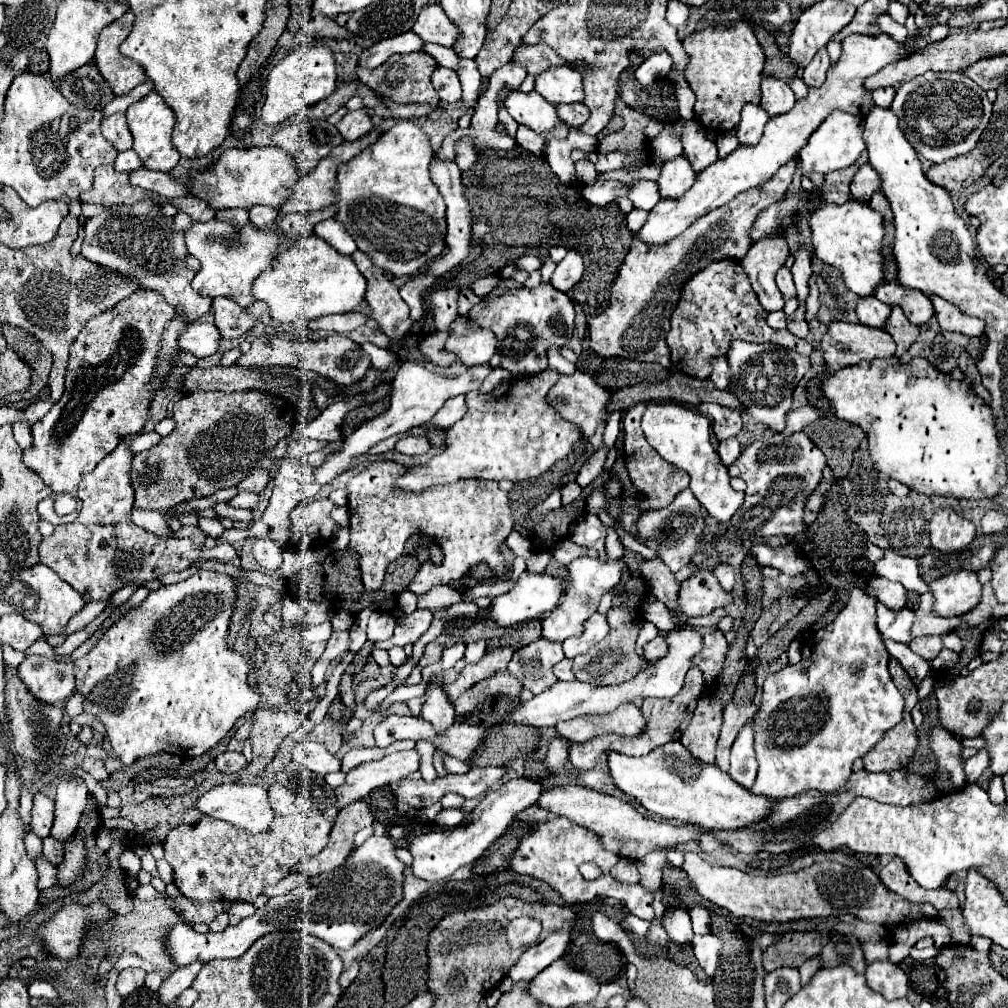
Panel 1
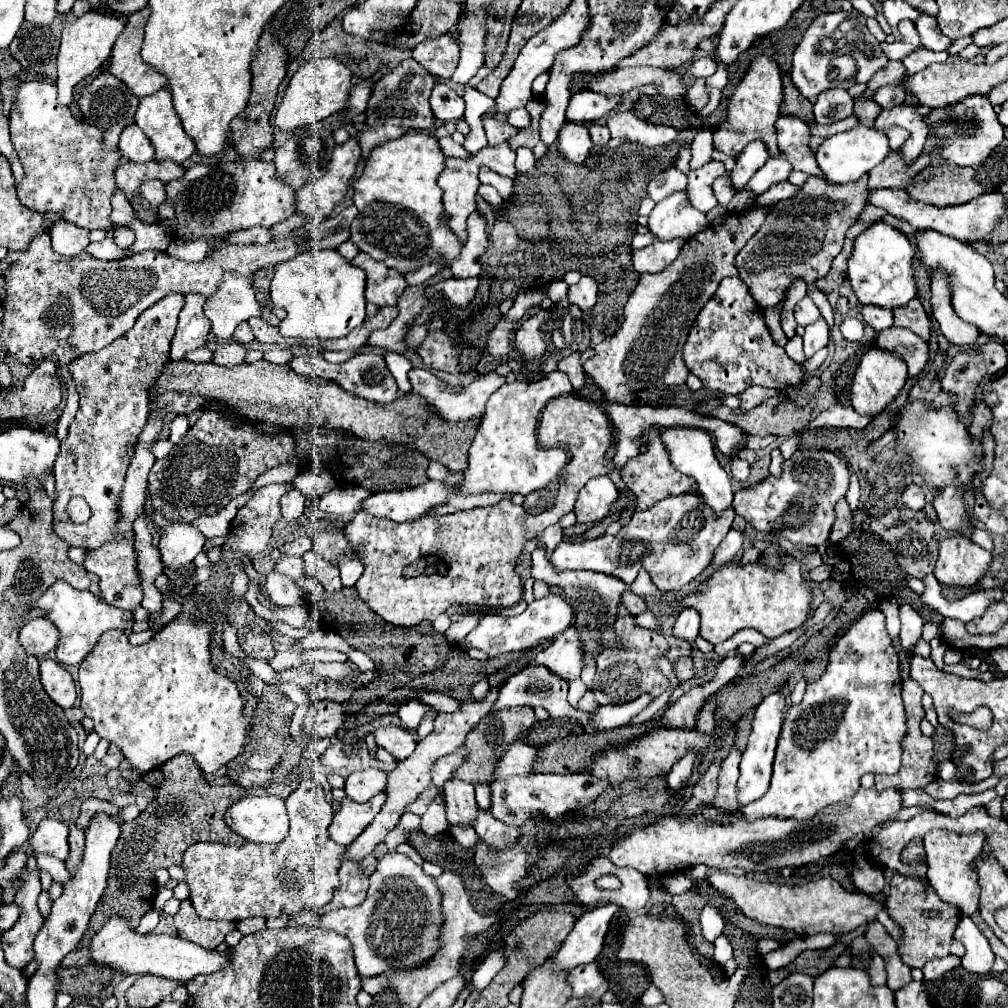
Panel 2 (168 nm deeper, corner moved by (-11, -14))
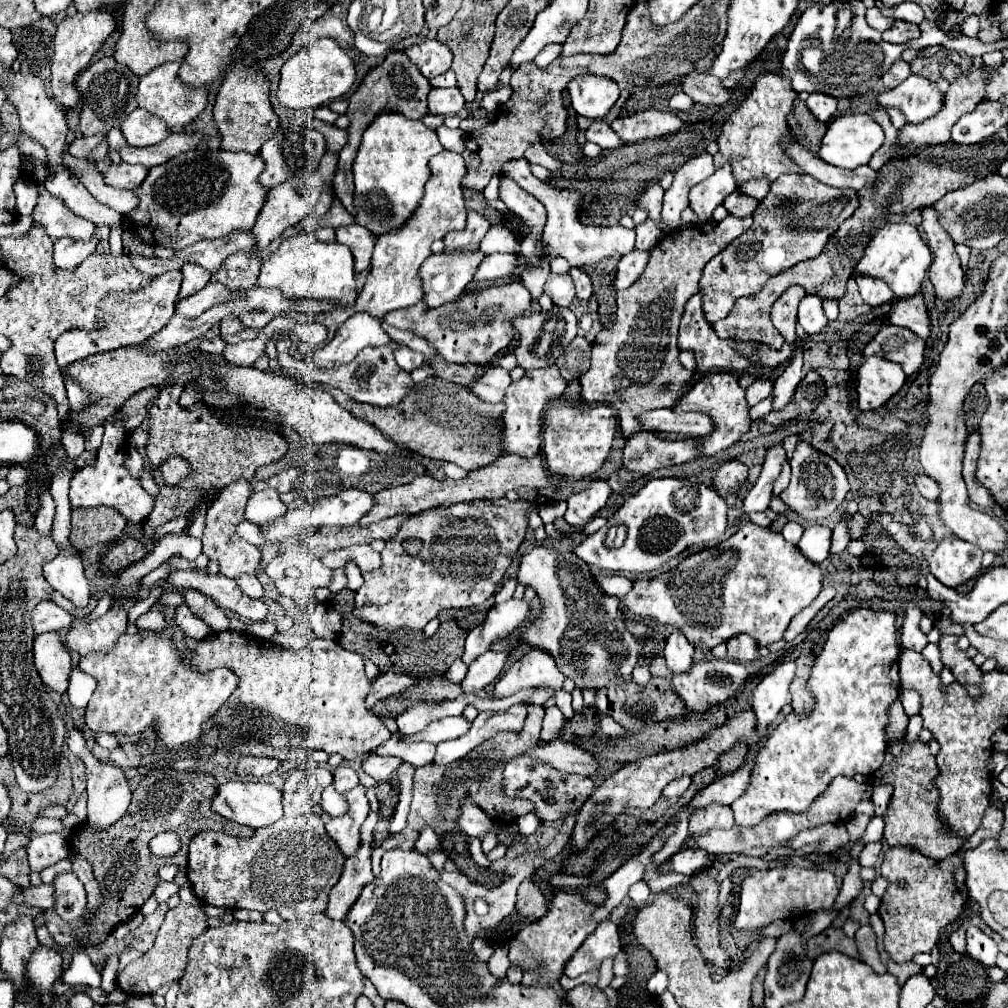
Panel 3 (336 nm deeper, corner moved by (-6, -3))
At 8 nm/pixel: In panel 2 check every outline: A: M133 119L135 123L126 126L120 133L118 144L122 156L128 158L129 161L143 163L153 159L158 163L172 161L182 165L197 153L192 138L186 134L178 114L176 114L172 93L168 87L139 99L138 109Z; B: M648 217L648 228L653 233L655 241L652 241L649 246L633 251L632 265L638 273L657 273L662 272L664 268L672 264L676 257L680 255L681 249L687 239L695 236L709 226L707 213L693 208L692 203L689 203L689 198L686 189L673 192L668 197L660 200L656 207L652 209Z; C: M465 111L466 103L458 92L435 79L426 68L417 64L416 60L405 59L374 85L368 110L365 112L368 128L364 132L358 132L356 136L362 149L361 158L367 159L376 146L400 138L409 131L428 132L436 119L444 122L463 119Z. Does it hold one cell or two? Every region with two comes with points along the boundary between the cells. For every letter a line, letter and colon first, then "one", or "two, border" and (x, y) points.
A: two, border (135, 123), (153, 147), (153, 159)
B: two, border (686, 239), (684, 237), (675, 237), (672, 239), (655, 240)
C: two, border (438, 80), (433, 86), (428, 99), (431, 111), (437, 118)

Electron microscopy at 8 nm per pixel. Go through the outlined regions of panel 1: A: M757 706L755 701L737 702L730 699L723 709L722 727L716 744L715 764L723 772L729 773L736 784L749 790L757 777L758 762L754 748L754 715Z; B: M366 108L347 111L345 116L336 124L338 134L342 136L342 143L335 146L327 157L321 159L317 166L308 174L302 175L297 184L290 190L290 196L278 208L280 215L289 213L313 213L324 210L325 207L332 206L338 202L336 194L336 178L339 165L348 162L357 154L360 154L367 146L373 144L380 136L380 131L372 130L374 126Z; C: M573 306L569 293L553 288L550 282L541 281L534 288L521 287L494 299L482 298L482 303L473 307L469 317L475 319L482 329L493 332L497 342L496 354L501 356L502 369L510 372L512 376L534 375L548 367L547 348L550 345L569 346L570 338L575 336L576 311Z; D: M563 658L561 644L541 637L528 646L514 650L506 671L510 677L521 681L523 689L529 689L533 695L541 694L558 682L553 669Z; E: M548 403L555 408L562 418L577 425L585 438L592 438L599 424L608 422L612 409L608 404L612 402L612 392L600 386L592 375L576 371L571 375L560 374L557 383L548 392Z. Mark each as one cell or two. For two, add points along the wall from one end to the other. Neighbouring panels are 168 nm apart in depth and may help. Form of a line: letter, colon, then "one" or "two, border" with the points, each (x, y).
A: two, border (753, 717), (738, 731), (732, 741), (729, 751), (728, 772)
B: two, border (372, 130), (356, 140), (345, 140), (343, 142)
C: one
D: one
E: one

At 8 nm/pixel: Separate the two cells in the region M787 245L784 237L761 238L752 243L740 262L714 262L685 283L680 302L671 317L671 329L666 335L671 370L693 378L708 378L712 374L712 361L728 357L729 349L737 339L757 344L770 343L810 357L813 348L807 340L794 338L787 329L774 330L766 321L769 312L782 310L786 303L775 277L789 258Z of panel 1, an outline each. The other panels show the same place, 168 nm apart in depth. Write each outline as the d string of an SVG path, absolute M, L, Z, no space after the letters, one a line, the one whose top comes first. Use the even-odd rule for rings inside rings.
M784 237L761 238L760 241L752 243L745 257L740 260L759 303L767 313L782 310L786 303L778 290L775 277L789 258L787 245Z
M717 261L707 266L704 270L696 272L693 279L685 283L684 290L681 290L681 299L671 317L669 333L666 341L670 349L671 370L684 373L693 378L708 378L712 374L712 361L728 357L732 343L737 339L757 344L770 343L770 345L784 347L789 352L810 357L812 345L802 338L794 338L789 330L774 330L767 324L767 311L759 303L757 294L749 282L749 277L740 262L736 261Z

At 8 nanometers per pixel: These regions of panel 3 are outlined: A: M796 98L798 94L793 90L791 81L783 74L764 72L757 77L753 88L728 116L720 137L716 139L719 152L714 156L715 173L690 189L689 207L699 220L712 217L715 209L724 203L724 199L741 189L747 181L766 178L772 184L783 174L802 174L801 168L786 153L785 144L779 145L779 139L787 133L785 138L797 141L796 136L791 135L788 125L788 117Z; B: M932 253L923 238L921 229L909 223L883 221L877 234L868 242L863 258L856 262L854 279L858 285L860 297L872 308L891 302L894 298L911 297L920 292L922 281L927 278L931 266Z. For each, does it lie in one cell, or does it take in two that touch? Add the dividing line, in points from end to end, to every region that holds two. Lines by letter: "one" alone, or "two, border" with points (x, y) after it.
A: two, border (716, 169), (727, 164), (731, 169), (734, 183), (738, 188)
B: two, border (855, 275), (865, 274), (880, 279), (894, 297)

